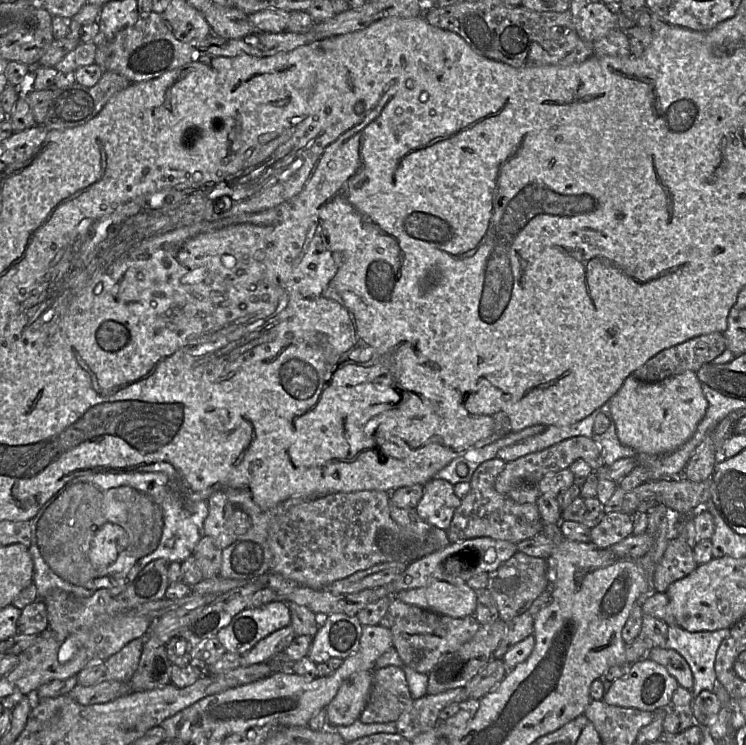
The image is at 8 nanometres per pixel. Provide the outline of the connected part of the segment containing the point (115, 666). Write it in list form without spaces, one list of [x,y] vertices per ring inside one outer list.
[[[144,637],[136,638],[105,660],[104,680],[129,682],[136,671],[144,646]]]

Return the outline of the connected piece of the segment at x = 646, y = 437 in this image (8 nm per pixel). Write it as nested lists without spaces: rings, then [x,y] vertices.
[[[684,371],[657,382],[645,382],[629,375],[609,402],[619,441],[649,455],[668,454],[683,446],[695,433],[708,407],[694,371]]]

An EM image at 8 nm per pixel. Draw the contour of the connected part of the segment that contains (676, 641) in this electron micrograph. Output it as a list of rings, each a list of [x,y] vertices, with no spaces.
[[[679,626],[668,627],[665,648],[677,651],[687,661],[693,674],[693,697],[702,690],[713,691],[717,679],[716,654],[721,642],[729,634],[730,628],[689,632]]]

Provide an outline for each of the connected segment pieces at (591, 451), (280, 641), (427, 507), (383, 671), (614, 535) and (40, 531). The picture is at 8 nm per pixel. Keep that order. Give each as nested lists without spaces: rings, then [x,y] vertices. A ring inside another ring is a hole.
[[[576,436],[563,440],[544,450],[507,462],[502,472],[496,478],[494,488],[500,494],[507,494],[513,483],[515,483],[515,480],[532,482],[537,485],[538,482],[547,474],[569,468],[570,465],[577,459],[583,459],[587,462],[593,471],[596,471],[604,466],[602,451],[597,443],[588,437]]]
[[[291,624],[271,633],[244,655],[241,655],[241,666],[250,666],[272,660],[283,652],[295,637],[296,635]]]
[[[430,480],[424,485],[423,496],[416,506],[419,517],[438,529],[447,530],[451,524],[456,509],[460,506],[461,499],[454,492],[454,485],[447,480]]]
[[[386,666],[375,669],[369,697],[359,720],[367,724],[396,722],[413,702],[405,673],[401,668]]]
[[[623,512],[605,514],[598,525],[591,528],[591,541],[599,549],[608,549],[633,533],[633,515]]]
[[[91,470],[82,476],[77,476],[67,482],[55,493],[29,520],[31,527],[31,545],[29,550],[33,559],[33,582],[37,589],[38,599],[43,599],[51,589],[62,589],[80,597],[89,597],[98,589],[108,589],[115,597],[123,592],[134,580],[140,570],[150,561],[163,559],[168,563],[176,561],[182,563],[192,552],[204,536],[204,520],[208,515],[208,503],[206,500],[190,501],[183,497],[176,489],[171,478],[163,472],[128,472],[121,474],[104,473]]]

